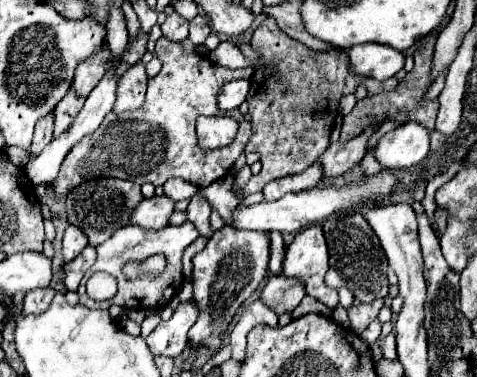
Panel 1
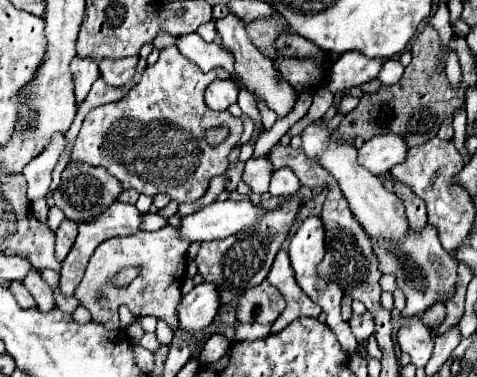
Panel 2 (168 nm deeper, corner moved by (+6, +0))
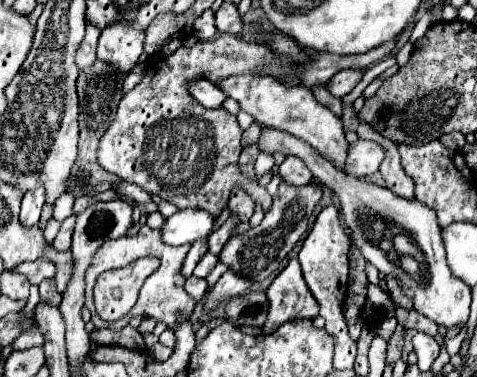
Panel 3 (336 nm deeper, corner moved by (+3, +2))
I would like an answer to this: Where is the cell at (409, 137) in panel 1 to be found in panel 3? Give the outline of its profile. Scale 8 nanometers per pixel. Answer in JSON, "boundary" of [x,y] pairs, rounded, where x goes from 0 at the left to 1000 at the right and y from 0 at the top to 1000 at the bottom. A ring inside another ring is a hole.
{"boundary":[[[748,371],[732,393],[723,456],[753,472],[769,472],[795,451],[803,424],[807,424],[807,393],[799,382],[778,371]]]}

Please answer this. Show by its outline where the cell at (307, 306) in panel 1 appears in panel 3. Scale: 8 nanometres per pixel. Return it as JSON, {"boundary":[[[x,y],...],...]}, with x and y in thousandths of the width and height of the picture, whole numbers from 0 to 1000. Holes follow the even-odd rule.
{"boundary":[[[610,684],[589,727],[560,764],[564,838],[551,859],[551,886],[568,886],[589,859],[618,844],[660,844],[665,796],[648,780],[623,684]]]}

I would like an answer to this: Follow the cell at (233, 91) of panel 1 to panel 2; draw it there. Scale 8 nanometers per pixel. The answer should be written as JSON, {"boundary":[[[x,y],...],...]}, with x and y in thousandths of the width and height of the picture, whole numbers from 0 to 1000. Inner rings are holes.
{"boundary":[[[486,207],[449,212],[428,244],[428,271],[440,292],[474,292],[495,265],[499,265],[499,228],[491,223]]]}

